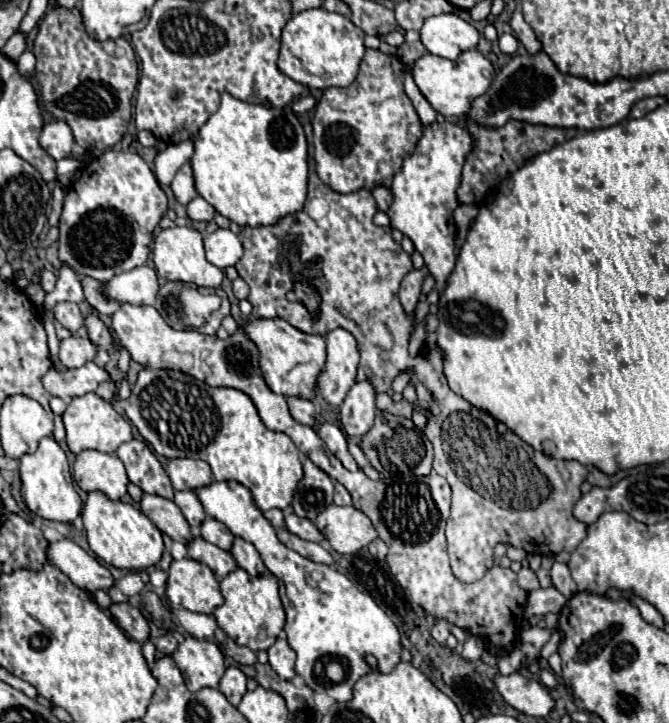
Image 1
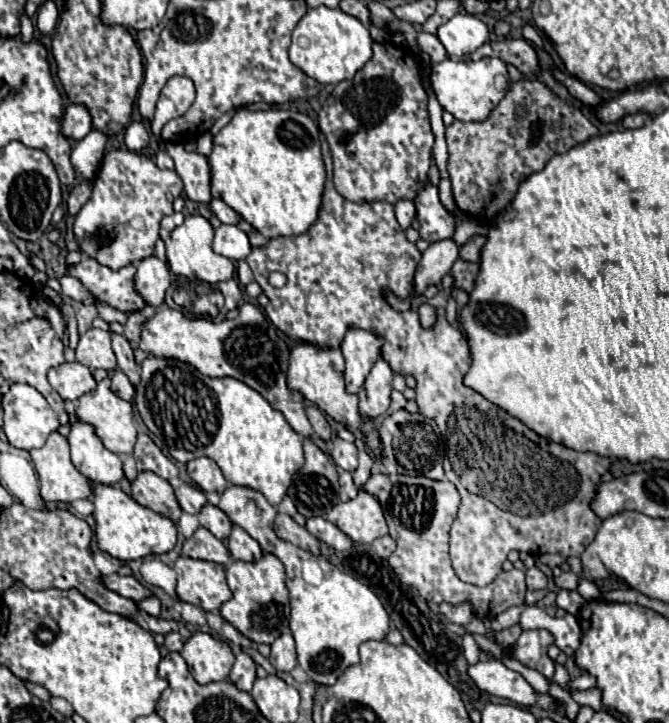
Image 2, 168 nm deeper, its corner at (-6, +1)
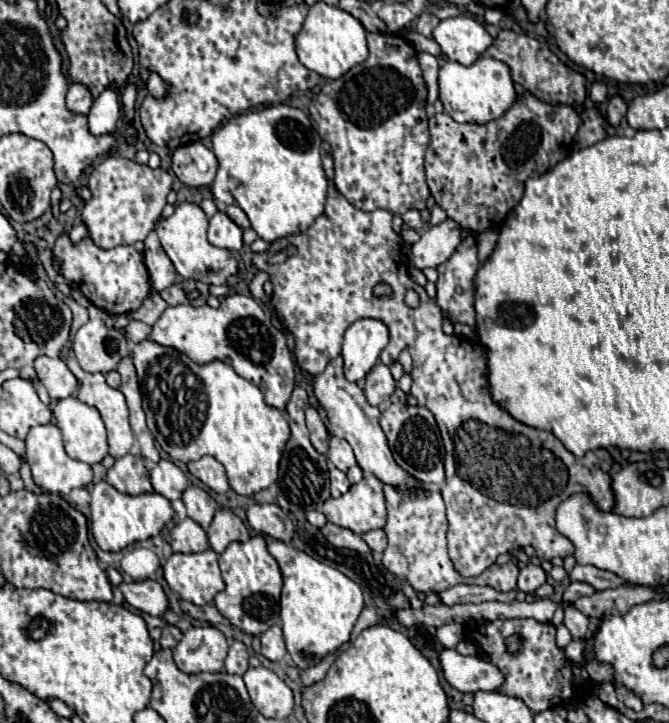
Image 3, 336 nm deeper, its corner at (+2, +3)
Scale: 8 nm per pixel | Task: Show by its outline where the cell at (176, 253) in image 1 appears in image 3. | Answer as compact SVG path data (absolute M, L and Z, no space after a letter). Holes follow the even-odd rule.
M188 201L176 203L174 213L170 217L158 221L158 225L156 225L156 233L160 237L162 249L172 259L172 263L176 265L176 271L184 279L204 277L208 281L212 277L224 277L224 281L226 281L230 275L238 273L238 261L232 255L232 251L210 245L206 239L206 231L208 231L208 217L200 209L200 205L188 203Z

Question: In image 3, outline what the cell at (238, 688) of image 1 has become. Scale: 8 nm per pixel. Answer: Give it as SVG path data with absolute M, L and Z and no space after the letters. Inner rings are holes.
M232 641L224 667L226 667L228 673L236 673L236 675L246 673L246 669L248 669L248 649L242 641Z

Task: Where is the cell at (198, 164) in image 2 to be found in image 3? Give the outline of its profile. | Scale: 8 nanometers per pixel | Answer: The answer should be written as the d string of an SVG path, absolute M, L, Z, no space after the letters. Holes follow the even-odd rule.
M200 141L188 143L174 151L172 169L182 183L190 187L202 187L214 181L214 175L218 171L218 159L214 159L214 153L206 149Z

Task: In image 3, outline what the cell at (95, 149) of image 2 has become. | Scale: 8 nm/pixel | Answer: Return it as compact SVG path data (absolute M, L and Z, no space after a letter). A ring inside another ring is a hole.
M106 87L102 95L94 101L90 113L88 113L88 125L94 135L112 133L120 119L120 103L118 103L118 91L112 87Z

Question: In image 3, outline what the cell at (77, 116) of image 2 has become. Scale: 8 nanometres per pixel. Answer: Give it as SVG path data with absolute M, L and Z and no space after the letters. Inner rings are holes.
M72 83L66 95L66 105L70 111L80 113L80 115L88 115L90 107L92 107L92 95L88 91L88 87L82 87L82 83Z

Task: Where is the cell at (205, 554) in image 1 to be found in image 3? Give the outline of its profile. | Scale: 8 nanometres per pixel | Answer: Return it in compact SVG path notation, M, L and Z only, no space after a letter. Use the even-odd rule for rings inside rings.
M190 517L174 525L170 533L170 545L174 553L200 553L210 547L206 531Z

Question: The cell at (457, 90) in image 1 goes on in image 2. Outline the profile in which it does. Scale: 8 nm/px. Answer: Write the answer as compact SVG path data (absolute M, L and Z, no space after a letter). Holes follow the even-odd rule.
M482 57L480 61L456 61L456 59L444 59L440 63L432 65L430 71L430 83L438 97L438 103L452 113L460 121L484 121L490 111L498 105L498 101L504 97L504 91L496 89L494 77L504 75L508 77L506 63L498 57Z

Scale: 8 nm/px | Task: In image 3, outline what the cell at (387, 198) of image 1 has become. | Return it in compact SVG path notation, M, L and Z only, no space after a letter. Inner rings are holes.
M410 209L410 211L406 211L404 215L402 215L402 221L410 227L410 229L414 229L414 231L422 231L424 229L424 221L422 221L422 217L420 217L420 213L416 211L416 209Z

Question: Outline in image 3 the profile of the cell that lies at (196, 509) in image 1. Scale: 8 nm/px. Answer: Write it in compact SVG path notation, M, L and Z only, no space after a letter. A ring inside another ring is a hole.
M160 459L152 469L150 469L150 483L154 491L162 493L166 499L174 501L182 497L182 491L188 487L186 475L168 459Z

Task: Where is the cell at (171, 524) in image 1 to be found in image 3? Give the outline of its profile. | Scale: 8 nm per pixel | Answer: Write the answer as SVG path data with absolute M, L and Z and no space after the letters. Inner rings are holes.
M124 455L116 459L116 463L106 473L106 481L118 491L128 493L128 495L140 495L140 493L152 491L148 469L134 455Z

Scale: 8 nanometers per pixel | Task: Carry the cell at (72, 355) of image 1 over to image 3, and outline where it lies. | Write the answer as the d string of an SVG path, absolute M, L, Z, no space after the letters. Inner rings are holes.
M90 305L90 319L78 329L72 341L78 365L86 373L110 373L118 369L124 357L130 357L130 339L126 333L106 327L106 311Z

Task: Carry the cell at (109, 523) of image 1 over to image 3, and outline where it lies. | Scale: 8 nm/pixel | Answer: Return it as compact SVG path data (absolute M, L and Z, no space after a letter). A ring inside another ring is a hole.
M98 481L94 485L90 511L92 511L92 535L96 543L100 545L100 549L104 551L122 551L136 541L156 537L174 515L174 509L164 495L158 495L156 491L140 493L140 495L126 495L126 493L116 491L106 481Z

